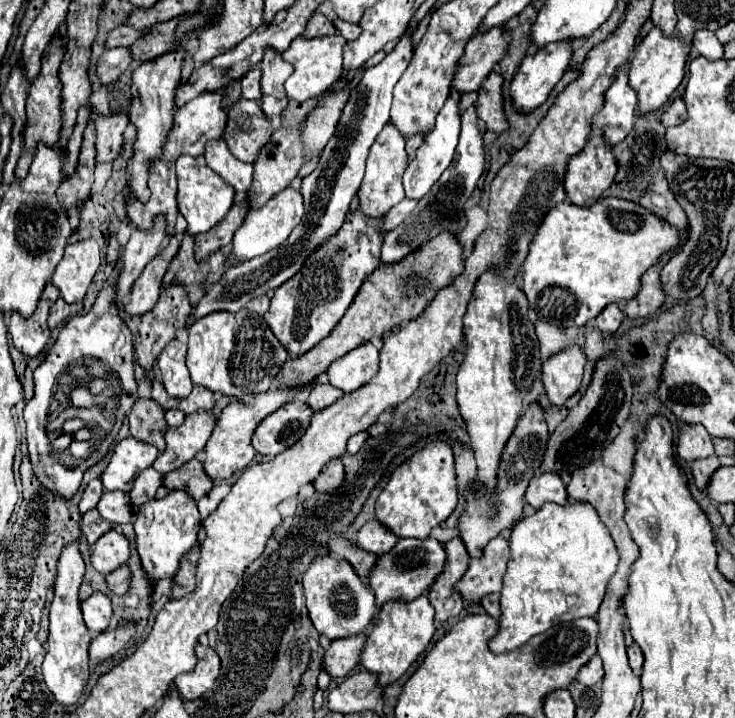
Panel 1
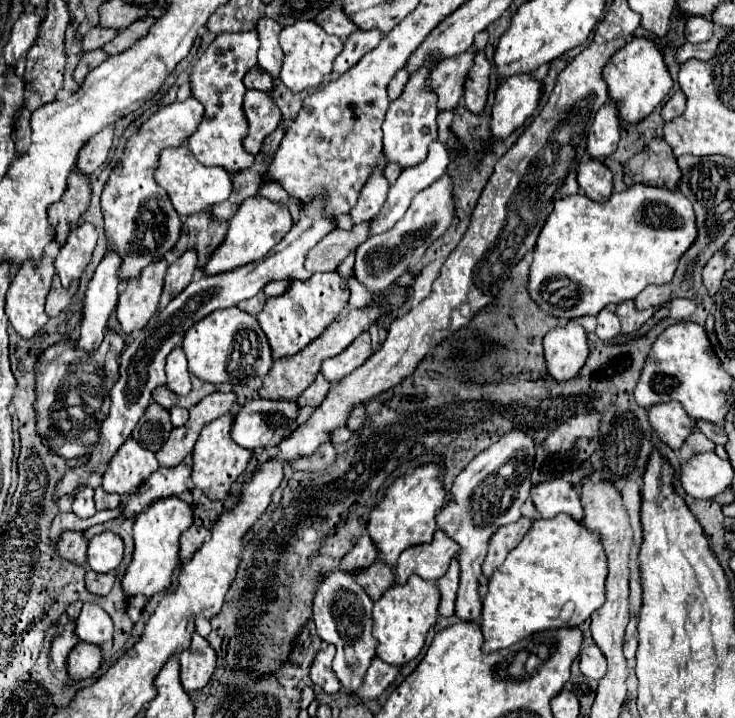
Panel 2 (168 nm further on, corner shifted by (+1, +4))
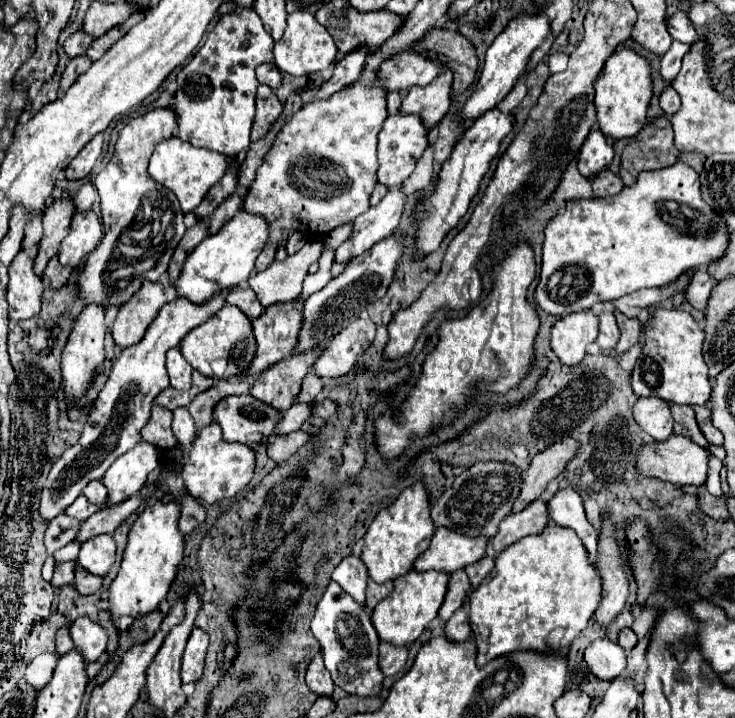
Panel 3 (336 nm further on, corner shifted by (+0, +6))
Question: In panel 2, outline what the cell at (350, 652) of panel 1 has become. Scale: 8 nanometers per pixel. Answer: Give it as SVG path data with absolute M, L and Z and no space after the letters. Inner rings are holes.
M327 644L325 648L321 648L317 652L317 658L313 660L313 666L311 666L313 684L323 688L323 692L327 692L327 694L335 694L341 688L339 678L335 676L333 668L331 668L333 658L335 658L335 646Z

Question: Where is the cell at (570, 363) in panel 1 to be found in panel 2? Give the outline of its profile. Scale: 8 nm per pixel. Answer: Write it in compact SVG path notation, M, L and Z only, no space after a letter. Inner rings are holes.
M577 322L557 326L545 334L543 348L547 372L553 376L553 380L567 382L575 378L587 362L587 332Z

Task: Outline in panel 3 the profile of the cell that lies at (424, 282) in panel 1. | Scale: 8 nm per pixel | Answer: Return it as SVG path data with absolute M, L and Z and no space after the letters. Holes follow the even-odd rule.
M314 348L312 352L304 352L304 356L288 356L264 370L250 388L250 396L278 412L288 410L296 402L304 374L308 374L320 352L322 348Z

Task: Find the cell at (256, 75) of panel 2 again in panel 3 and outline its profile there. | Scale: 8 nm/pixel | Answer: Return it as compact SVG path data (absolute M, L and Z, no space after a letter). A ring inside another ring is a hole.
M266 62L256 70L262 84L268 84L272 90L276 90L282 84L282 72L276 68L274 62Z

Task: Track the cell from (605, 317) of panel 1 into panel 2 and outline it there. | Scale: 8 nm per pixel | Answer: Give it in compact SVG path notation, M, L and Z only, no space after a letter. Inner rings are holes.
M603 308L597 314L597 328L595 328L595 332L597 332L597 336L601 340L611 340L611 338L615 338L621 332L619 320L617 320L617 316L609 308Z

